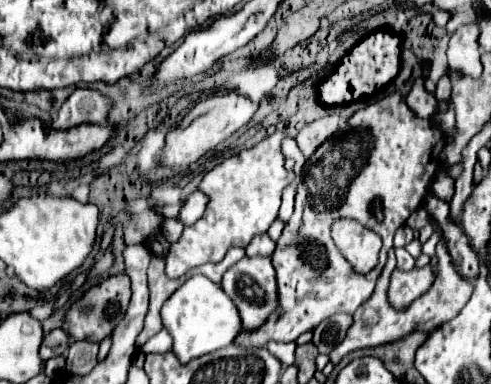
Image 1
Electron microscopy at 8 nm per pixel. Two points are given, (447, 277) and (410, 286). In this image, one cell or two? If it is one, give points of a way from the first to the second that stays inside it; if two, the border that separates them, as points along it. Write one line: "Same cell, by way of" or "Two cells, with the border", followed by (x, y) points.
Two cells, with the border (397, 268), (394, 269), (390, 277), (387, 290), (389, 304), (397, 310), (406, 310), (418, 297), (427, 293), (434, 284), (435, 276)

